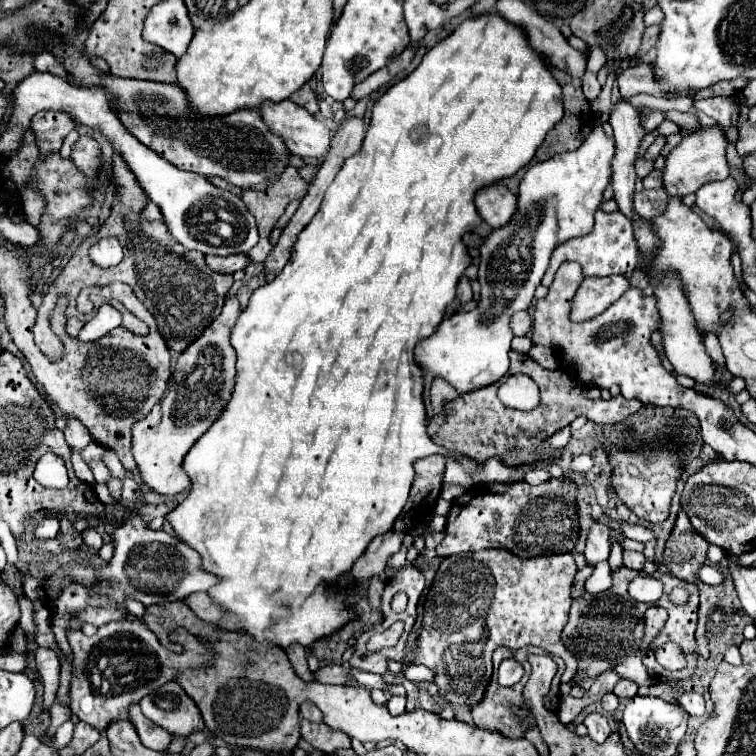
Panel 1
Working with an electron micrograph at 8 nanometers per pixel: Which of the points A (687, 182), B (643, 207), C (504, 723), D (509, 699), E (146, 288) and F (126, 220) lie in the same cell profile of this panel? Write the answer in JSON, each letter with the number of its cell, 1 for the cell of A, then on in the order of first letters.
{"A":1,"B":2,"C":3,"D":3,"E":4,"F":4}

